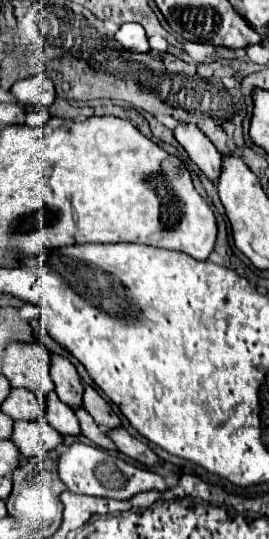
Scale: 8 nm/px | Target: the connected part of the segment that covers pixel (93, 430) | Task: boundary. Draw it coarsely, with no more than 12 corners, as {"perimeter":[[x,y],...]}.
{"perimeter":[[76,407],[78,421],[94,445],[102,449],[116,449],[110,443],[106,431],[84,407]]}

